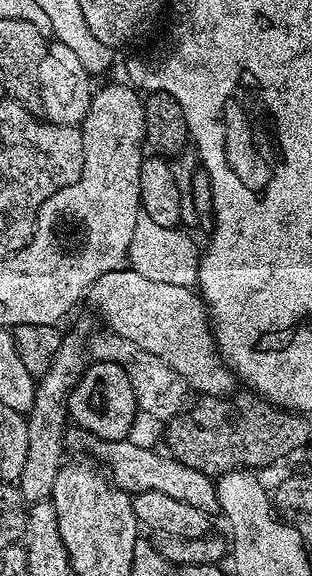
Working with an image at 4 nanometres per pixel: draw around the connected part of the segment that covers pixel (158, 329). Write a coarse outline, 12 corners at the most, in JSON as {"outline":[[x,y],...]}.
{"outline":[[130,267],[86,301],[206,397],[233,392],[195,288]]}

